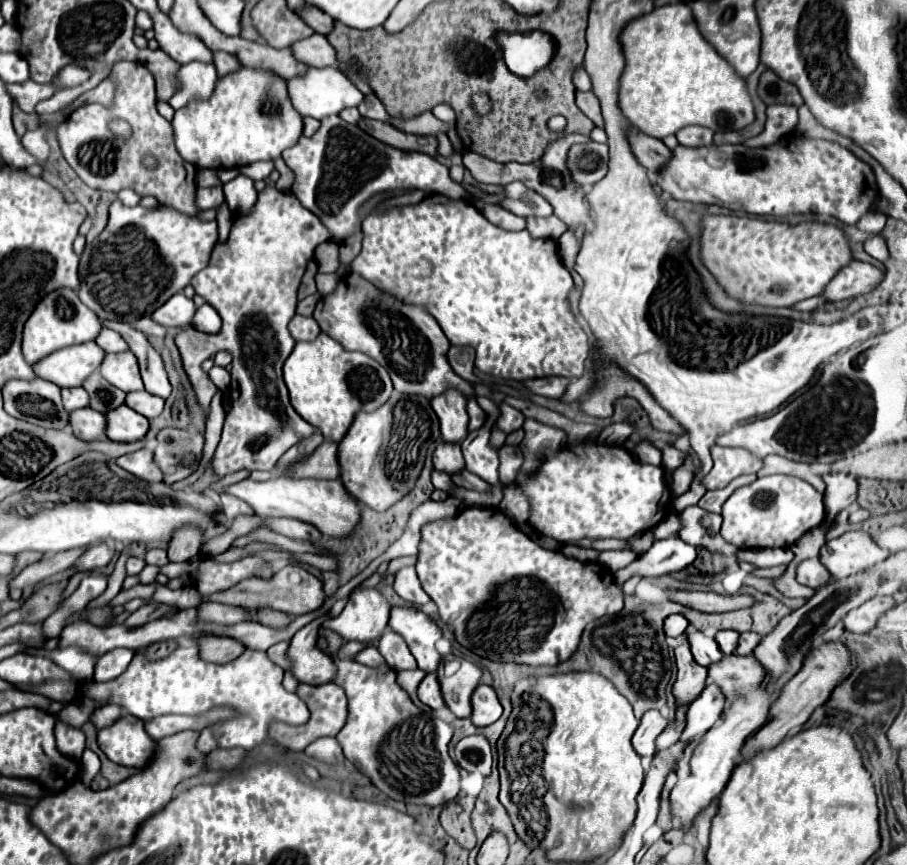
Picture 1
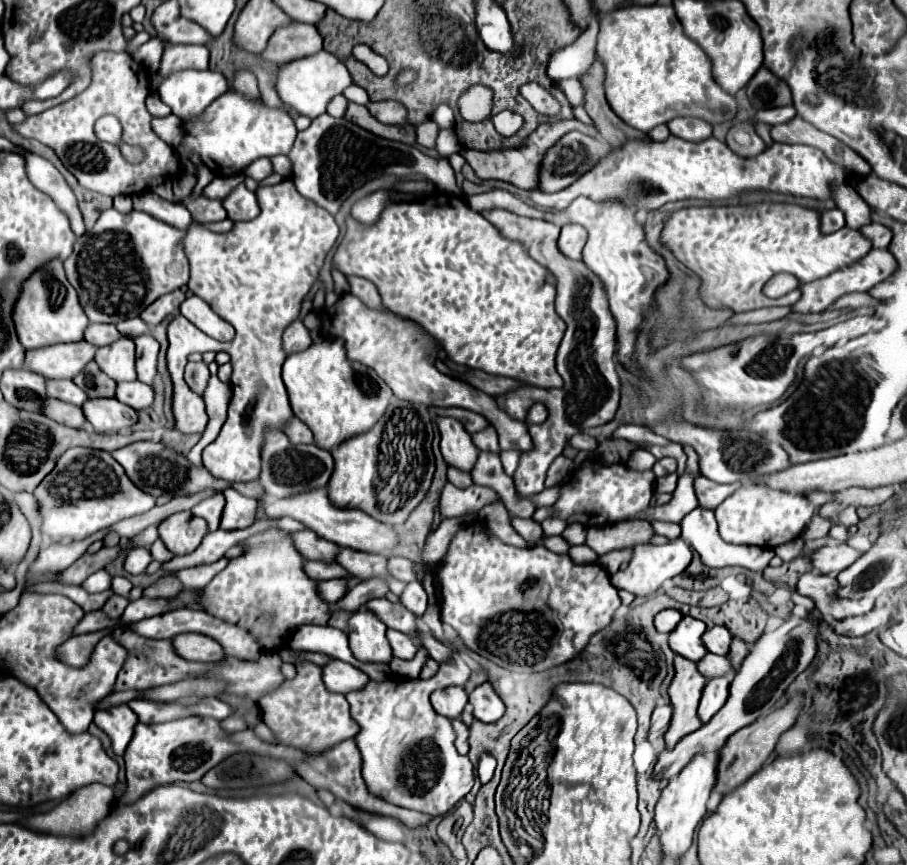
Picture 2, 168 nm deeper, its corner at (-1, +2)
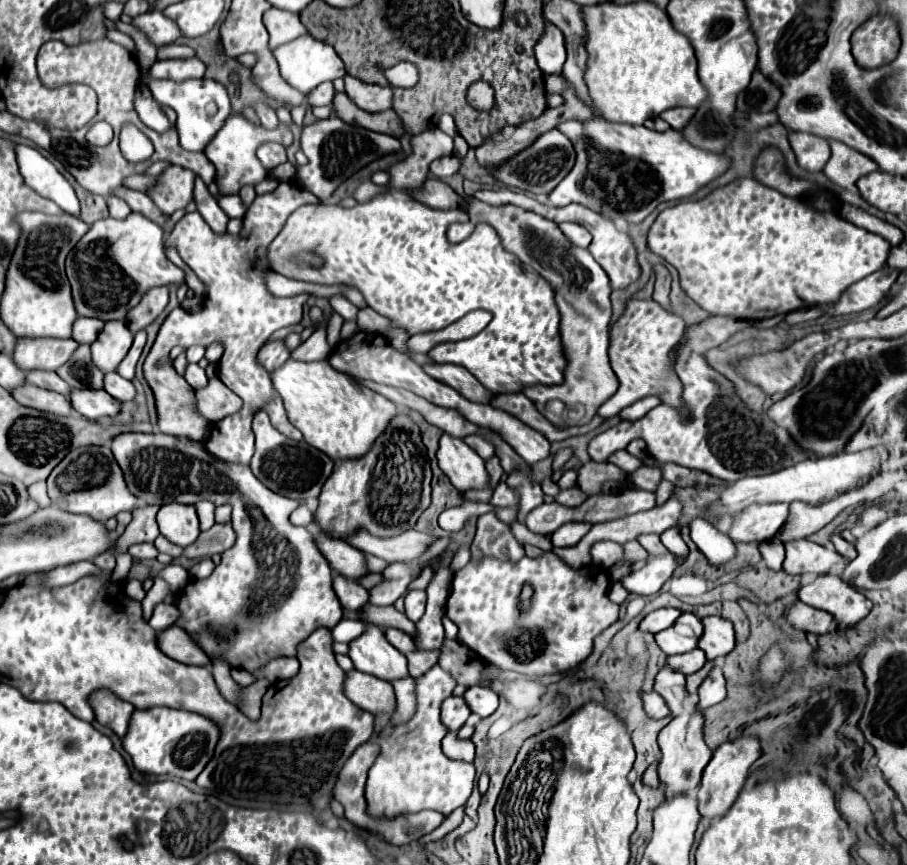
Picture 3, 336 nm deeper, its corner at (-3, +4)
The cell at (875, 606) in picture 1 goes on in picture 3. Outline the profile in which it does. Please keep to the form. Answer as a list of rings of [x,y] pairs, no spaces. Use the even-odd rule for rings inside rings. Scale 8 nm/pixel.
[[[820,575],[812,583],[802,585],[798,599],[810,607],[832,613],[842,629],[852,627],[872,609],[872,601],[844,583],[838,575]]]

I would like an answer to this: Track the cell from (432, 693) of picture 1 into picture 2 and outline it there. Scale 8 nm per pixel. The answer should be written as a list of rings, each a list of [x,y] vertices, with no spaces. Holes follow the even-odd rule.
[[[446,687],[446,689],[434,691],[430,701],[438,715],[444,715],[448,719],[460,719],[462,711],[468,703],[468,695],[462,687]]]

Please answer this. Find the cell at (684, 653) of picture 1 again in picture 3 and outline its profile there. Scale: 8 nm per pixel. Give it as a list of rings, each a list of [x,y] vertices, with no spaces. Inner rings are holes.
[[[662,667],[660,673],[656,675],[654,689],[664,697],[664,701],[672,711],[672,721],[658,735],[658,745],[662,751],[658,777],[660,777],[660,783],[666,787],[666,795],[684,793],[684,789],[694,789],[700,785],[702,771],[712,759],[712,751],[704,743],[704,715],[698,713],[698,707],[686,689],[684,673],[674,671],[670,667]]]

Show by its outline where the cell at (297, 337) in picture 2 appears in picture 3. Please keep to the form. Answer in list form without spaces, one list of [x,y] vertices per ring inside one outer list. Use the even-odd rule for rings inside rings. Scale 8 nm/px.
[[[274,339],[268,345],[264,345],[264,349],[260,349],[260,357],[258,357],[258,361],[268,371],[278,369],[288,359],[290,359],[290,349],[284,345],[284,339]]]

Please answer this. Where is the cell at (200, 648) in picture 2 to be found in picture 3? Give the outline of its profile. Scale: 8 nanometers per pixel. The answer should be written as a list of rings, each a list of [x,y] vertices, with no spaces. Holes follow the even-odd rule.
[[[182,627],[166,629],[160,635],[160,647],[164,649],[168,657],[180,663],[186,663],[186,665],[208,665],[210,663],[208,653],[196,641],[192,641],[192,637]]]

